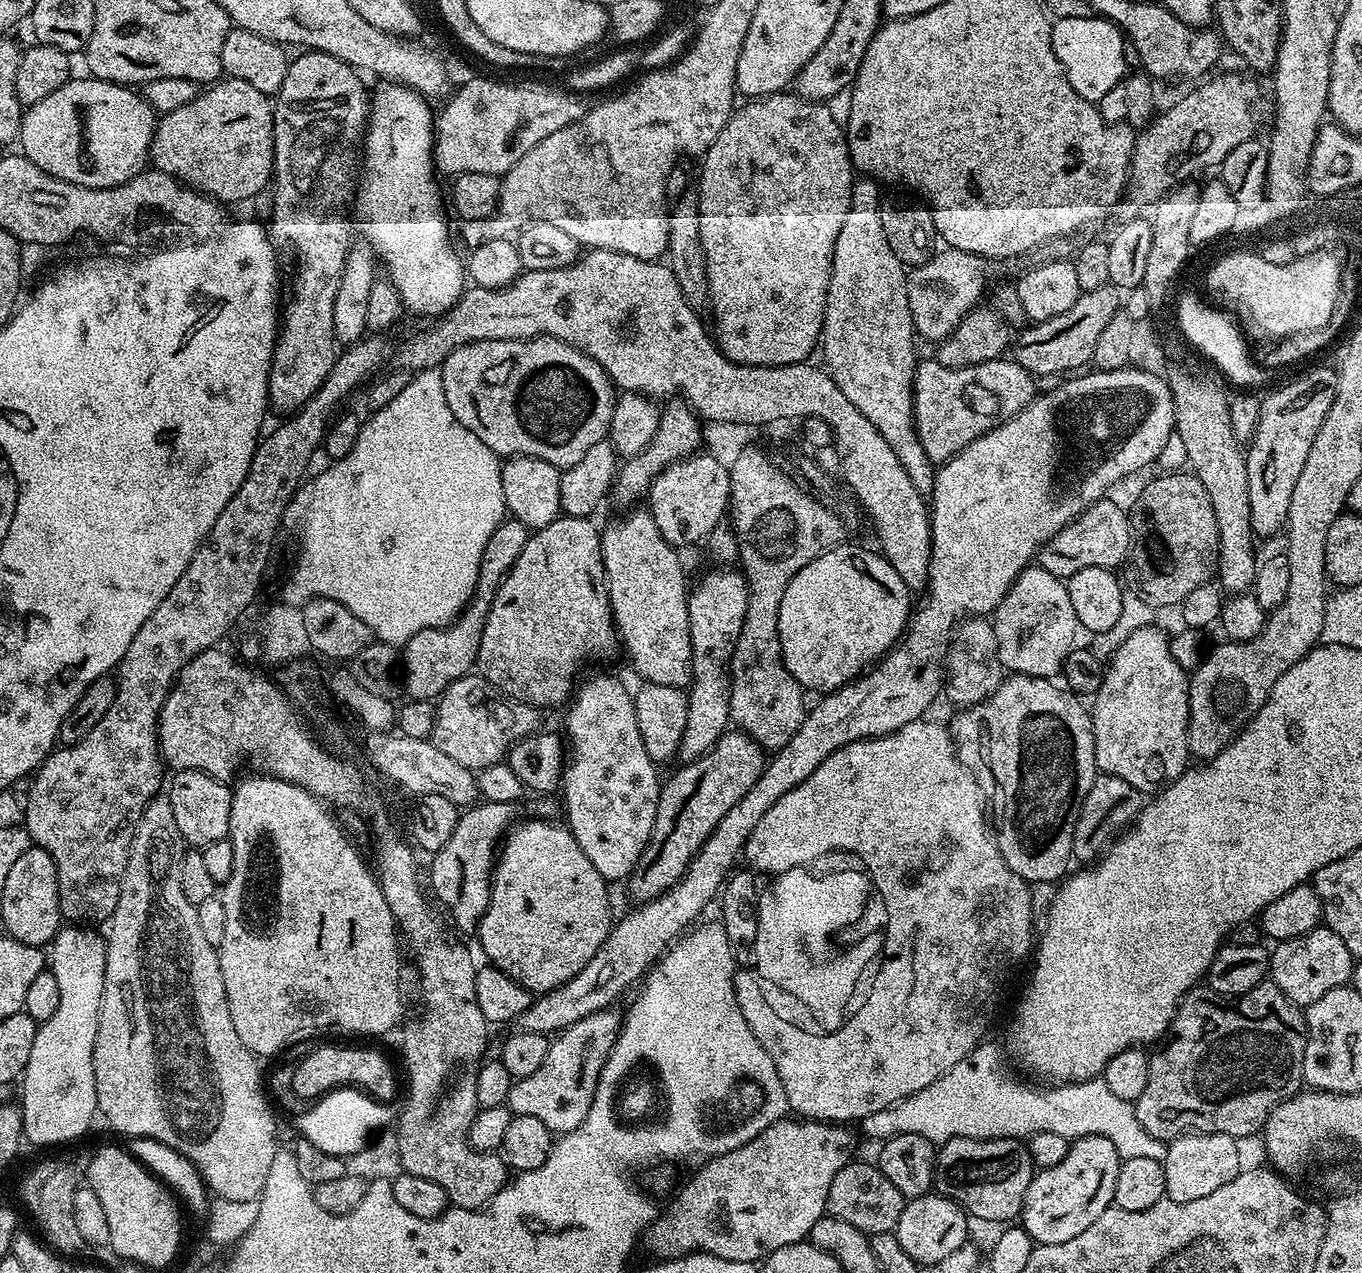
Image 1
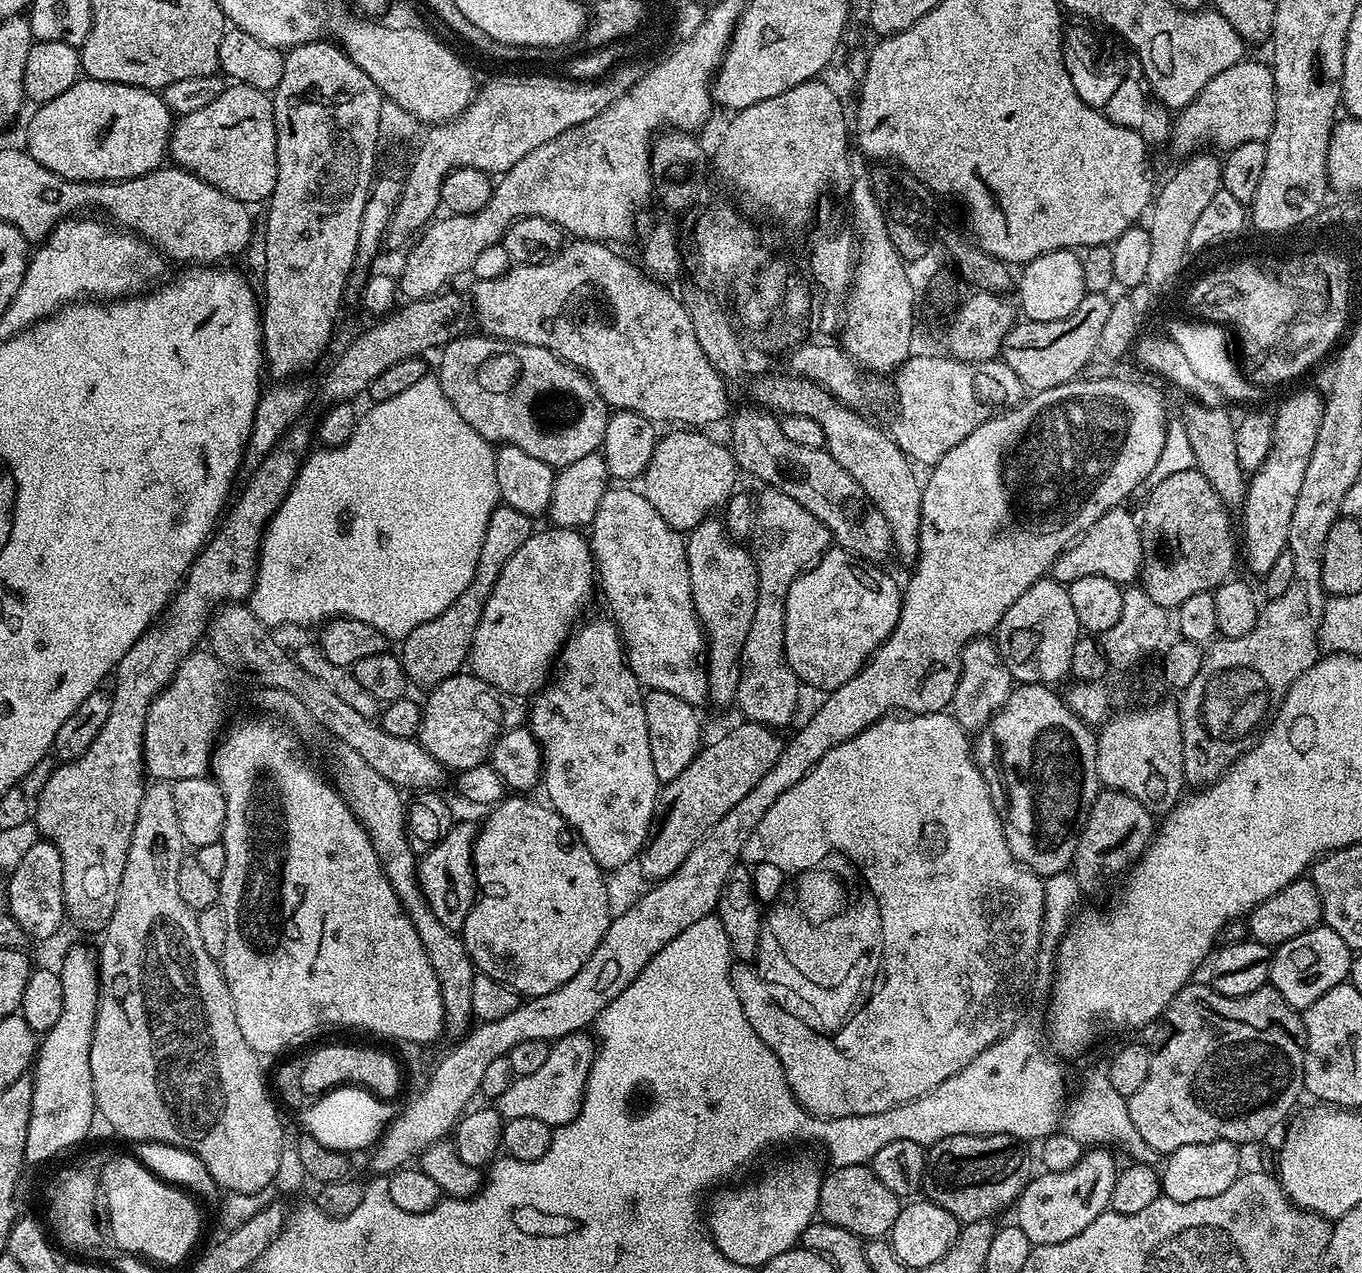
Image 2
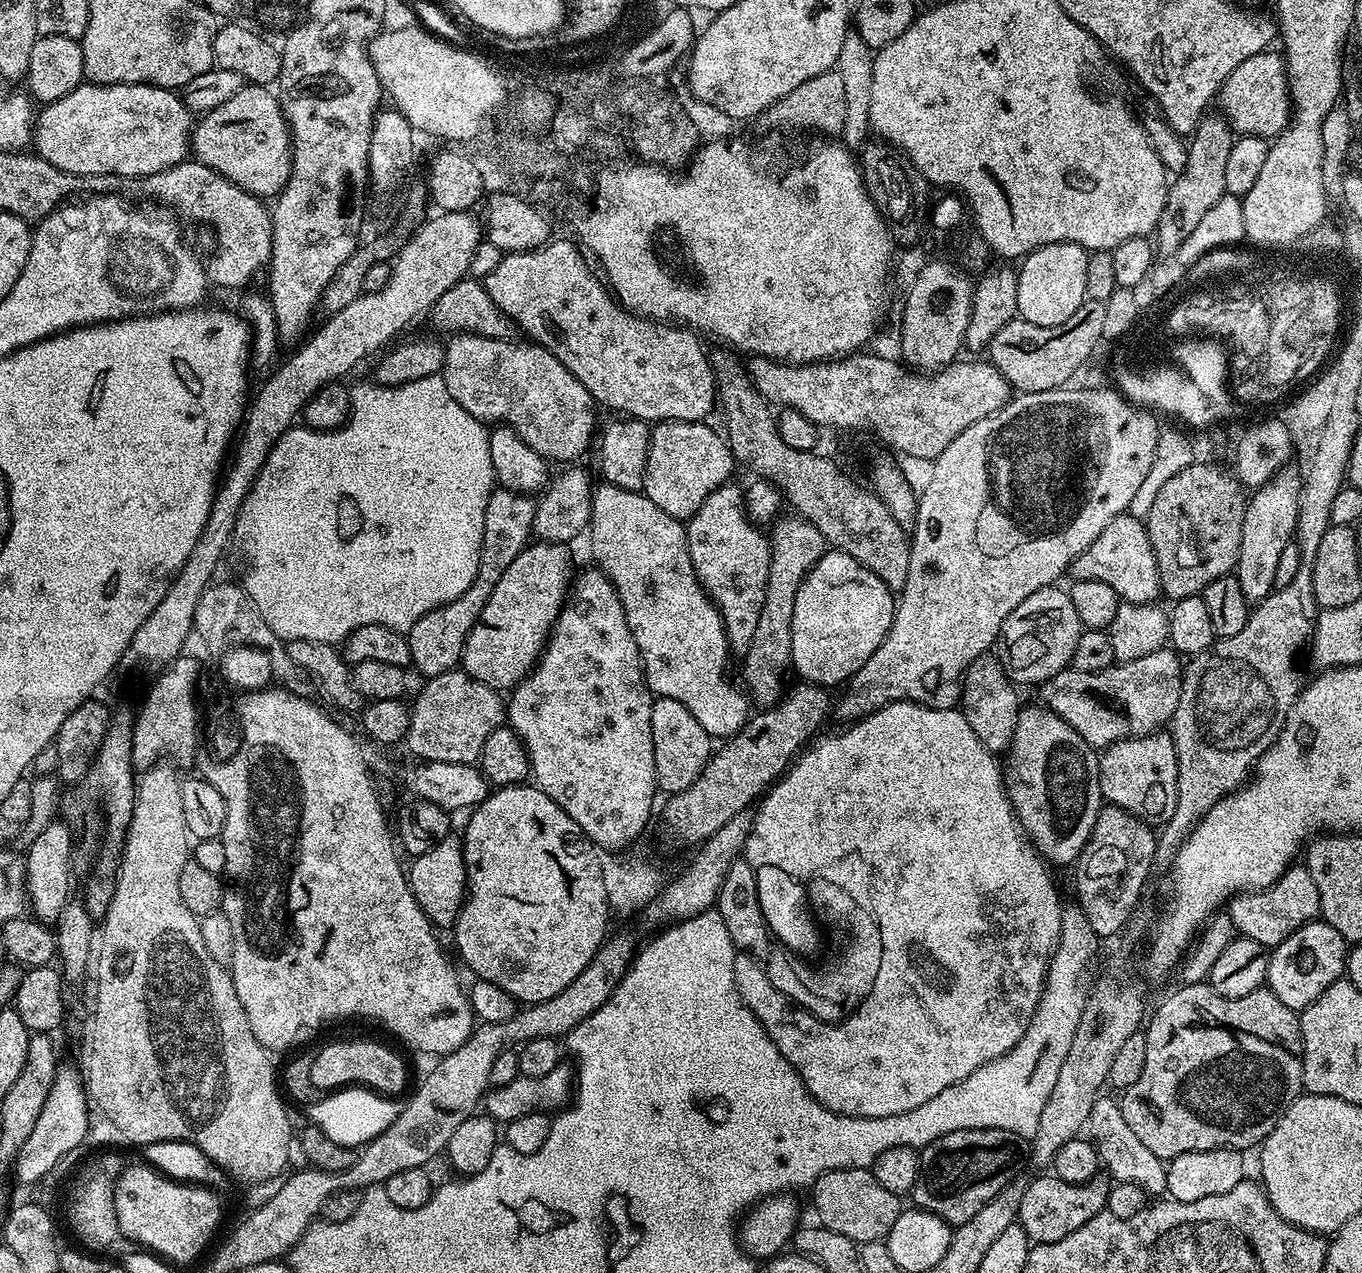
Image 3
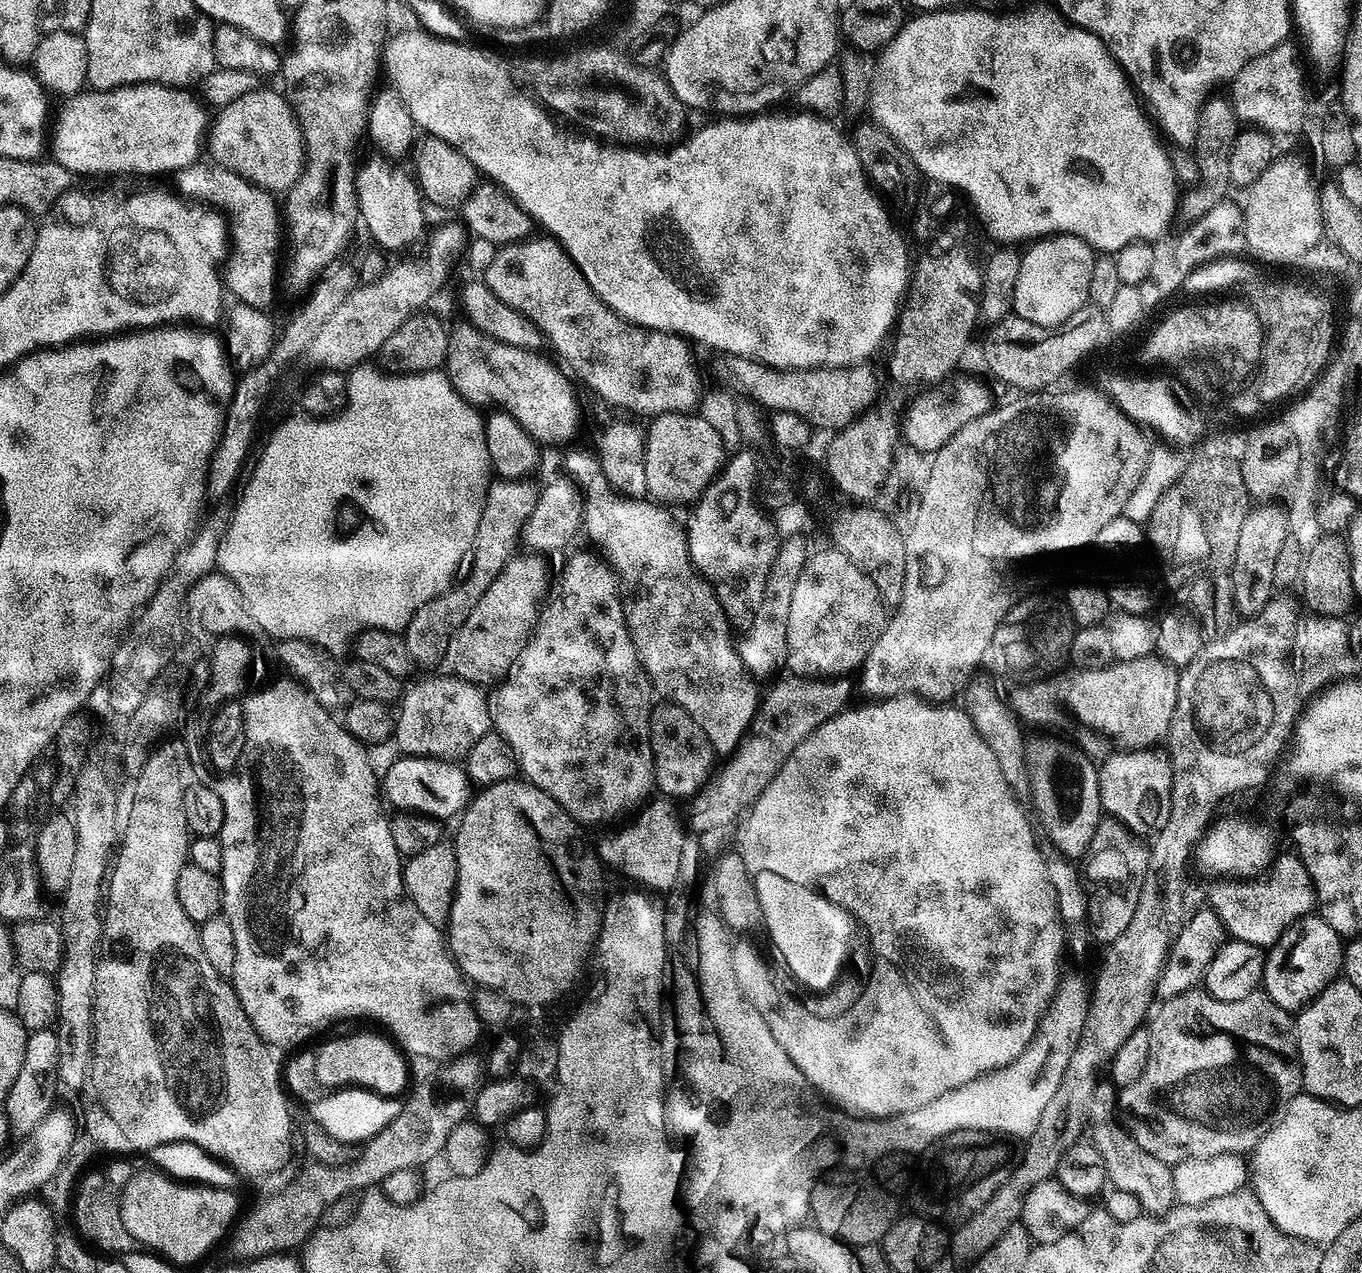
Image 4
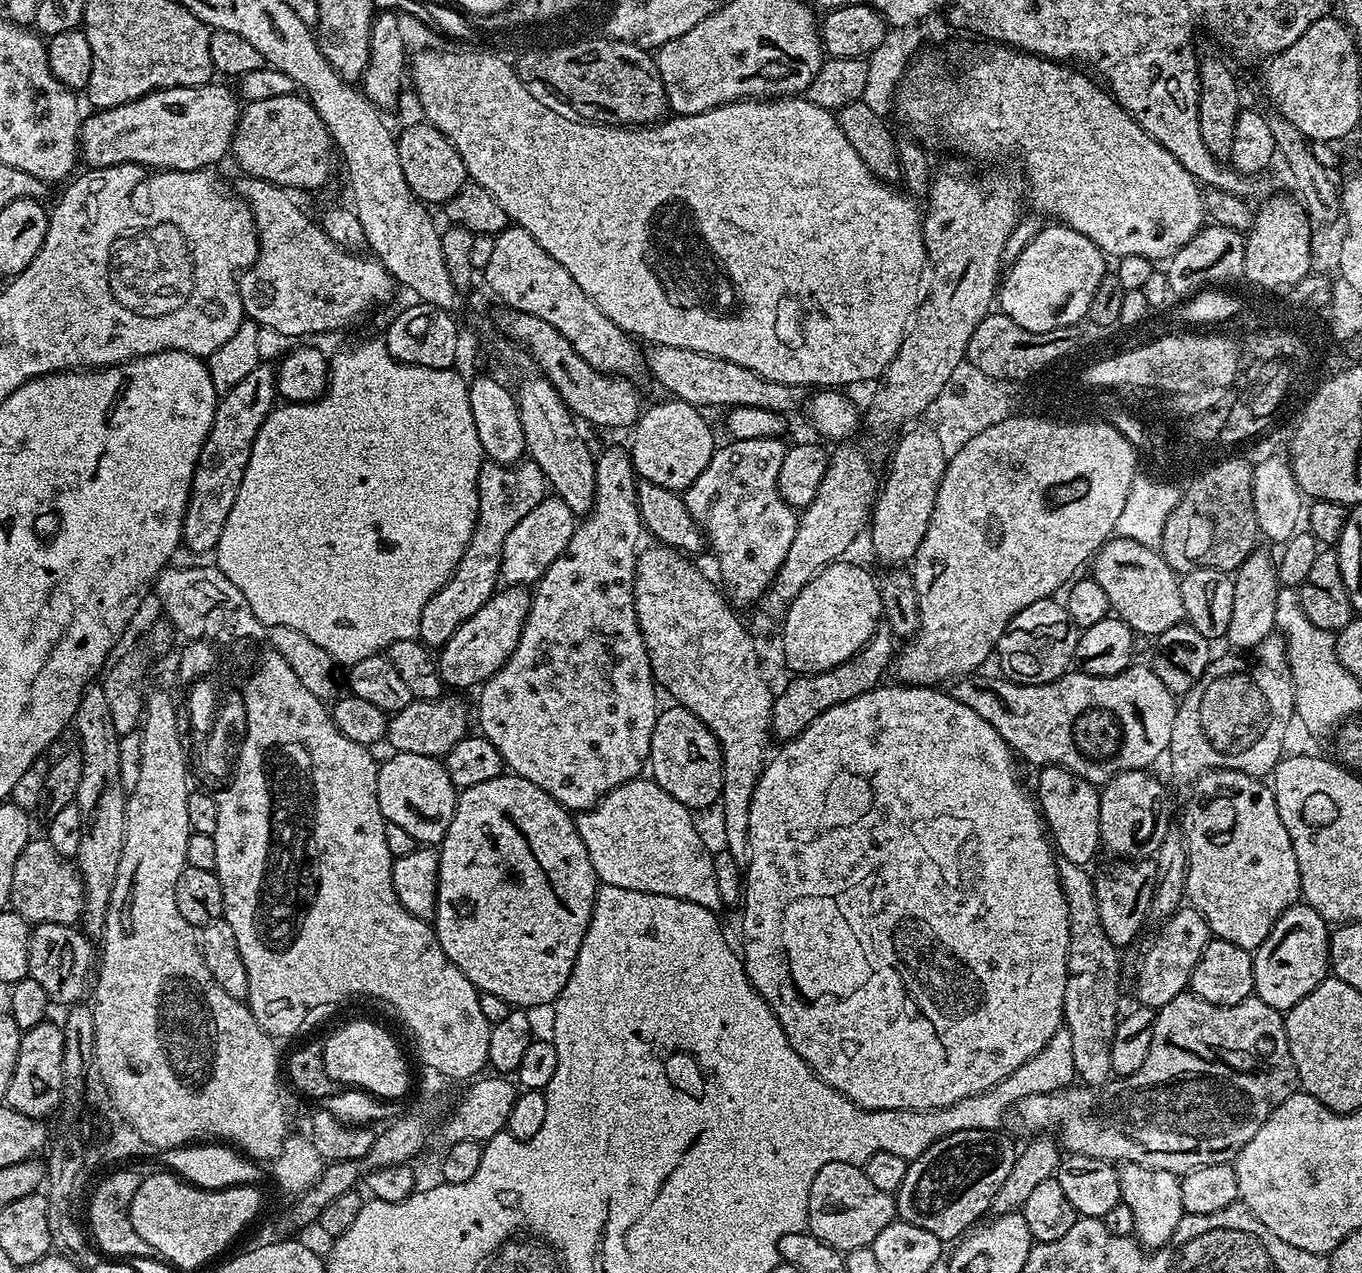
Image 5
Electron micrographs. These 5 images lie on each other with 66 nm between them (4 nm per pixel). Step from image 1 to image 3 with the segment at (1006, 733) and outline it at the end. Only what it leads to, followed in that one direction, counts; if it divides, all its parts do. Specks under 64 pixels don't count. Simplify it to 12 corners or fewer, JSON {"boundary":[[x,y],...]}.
{"boundary":[[1024,708],[1006,791],[1045,861],[1071,865],[1102,807],[1097,749]]}

